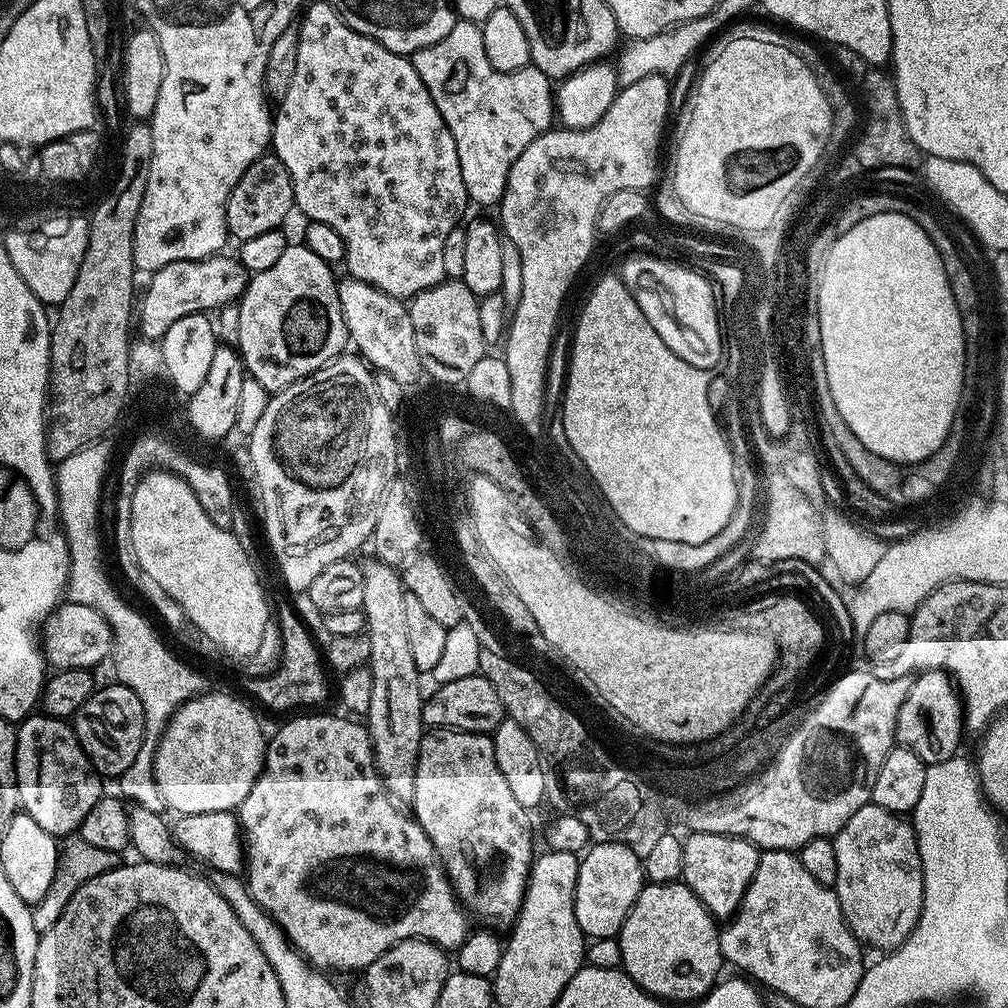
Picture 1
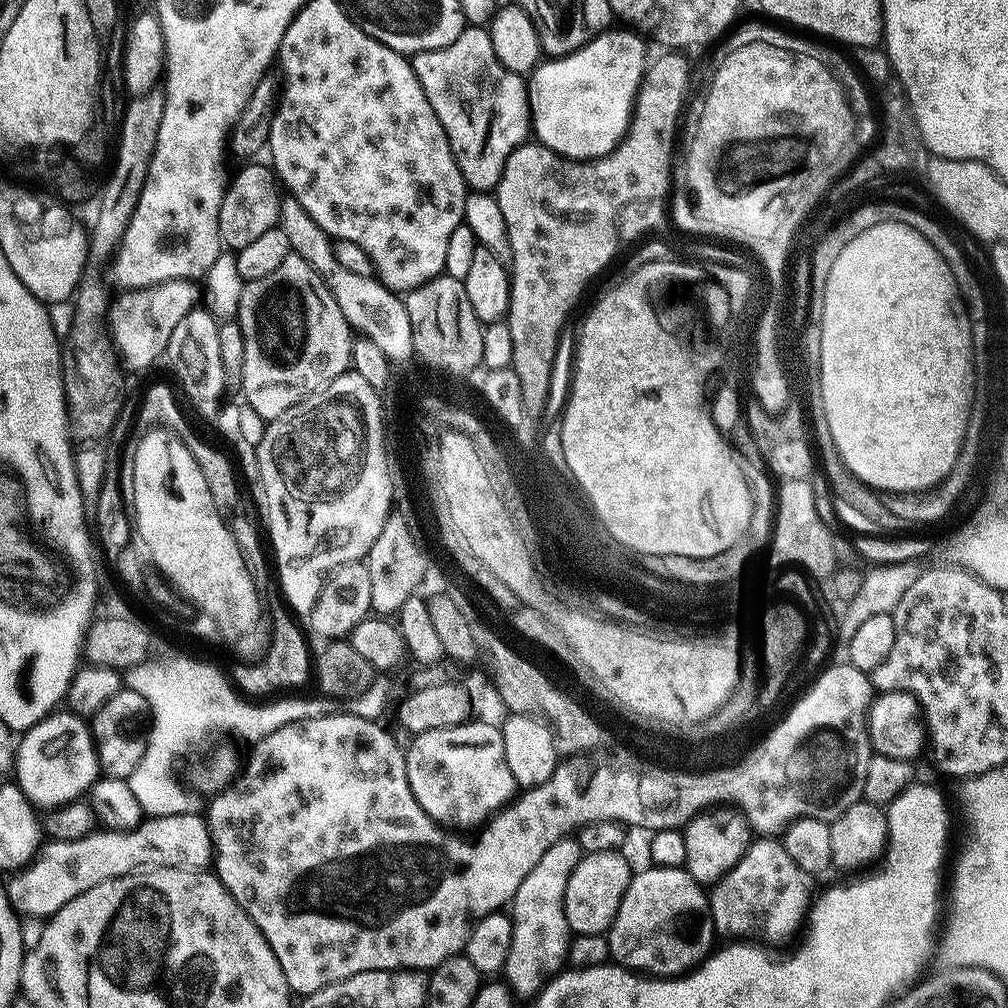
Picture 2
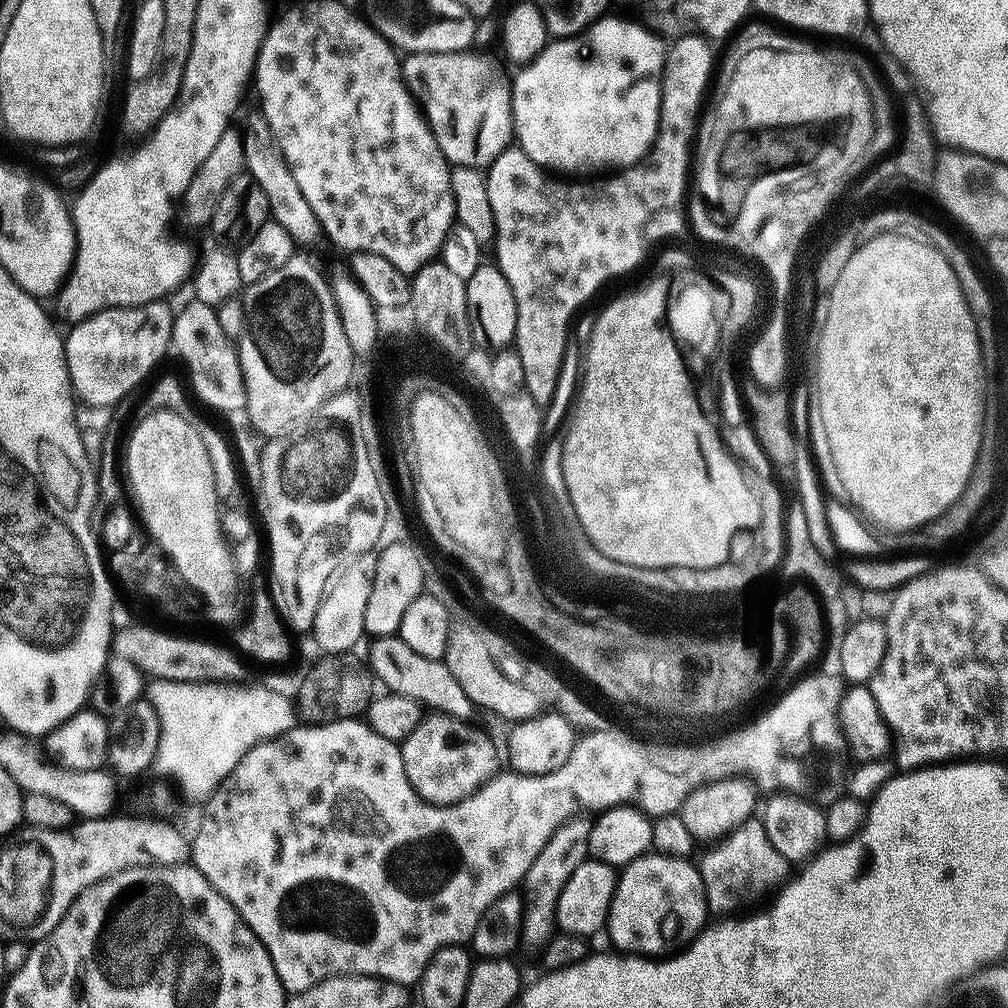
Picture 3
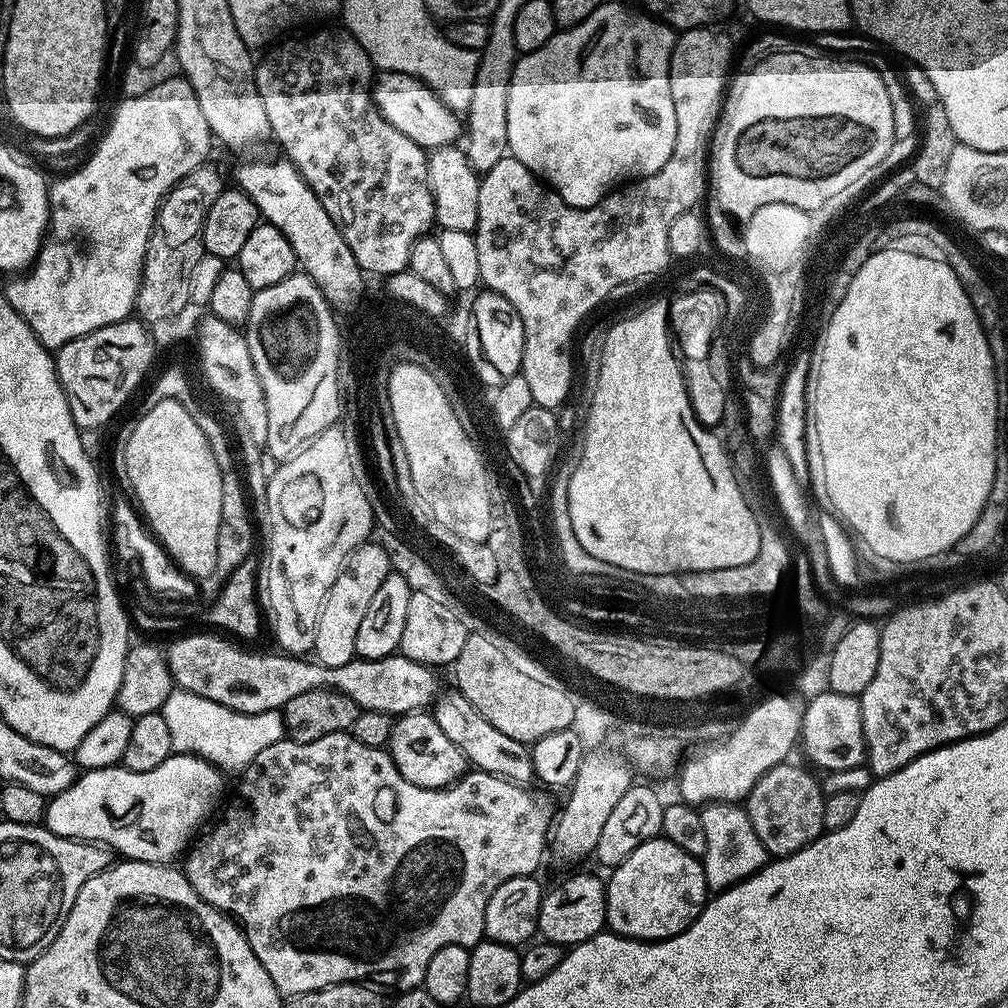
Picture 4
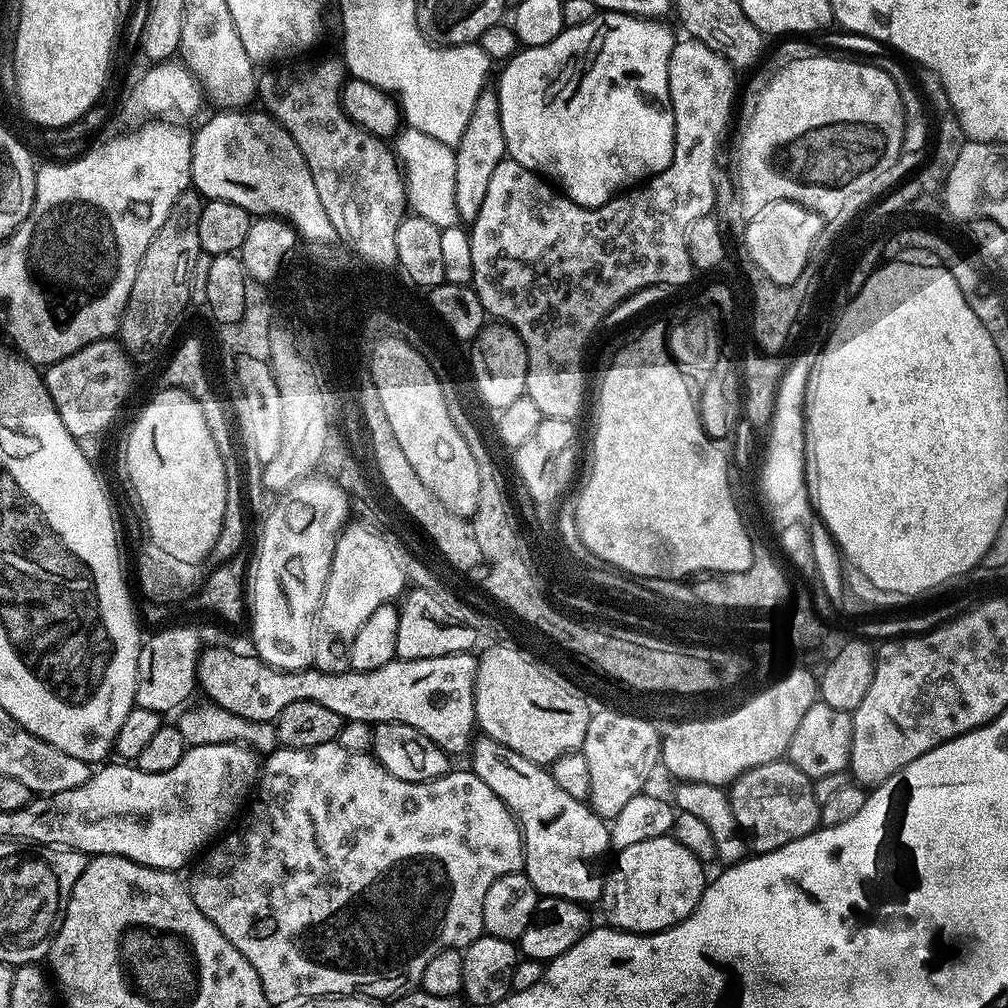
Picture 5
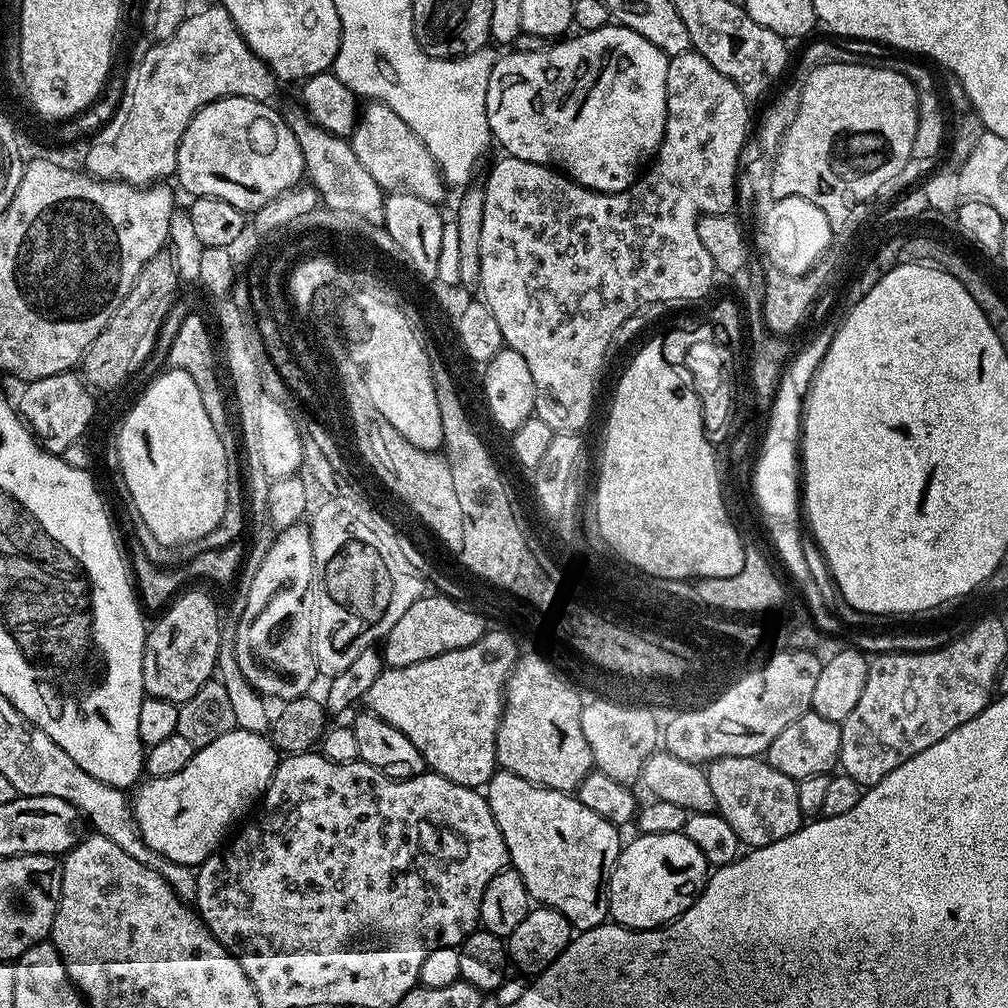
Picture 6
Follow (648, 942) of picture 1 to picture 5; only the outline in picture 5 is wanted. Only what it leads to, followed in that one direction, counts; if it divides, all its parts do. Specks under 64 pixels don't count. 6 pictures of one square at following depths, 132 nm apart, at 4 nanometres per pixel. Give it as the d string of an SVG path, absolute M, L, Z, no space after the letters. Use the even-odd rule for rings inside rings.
M667 834L660 837L650 838L648 841L637 842L632 846L626 846L625 849L617 851L614 860L615 857L616 865L614 865L613 868L611 865L610 871L607 873L604 882L604 895L602 897L602 904L605 904L605 906L608 907L608 916L612 919L609 921L611 921L615 927L626 932L638 932L641 934L646 932L661 932L667 928L673 928L675 924L682 923L682 921L684 921L684 919L698 906L698 902L704 893L704 886L706 883L706 875L704 876L705 865L697 858L697 856L690 854L690 850L686 850L686 846L682 846L682 842L678 842L675 836Z

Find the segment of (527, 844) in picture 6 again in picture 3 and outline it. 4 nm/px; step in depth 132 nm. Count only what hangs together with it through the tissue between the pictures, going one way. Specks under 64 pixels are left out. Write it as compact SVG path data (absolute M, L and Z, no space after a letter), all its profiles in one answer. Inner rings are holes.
M399 635L379 636L371 643L372 653L369 654L367 663L375 679L379 683L381 680L388 692L398 694L402 698L410 698L425 709L442 716L451 716L453 720L471 721L474 705L470 698L466 698L462 686L458 686L454 674L450 674L443 660L422 658L422 654L410 650L410 646L406 646L406 642L402 642Z

